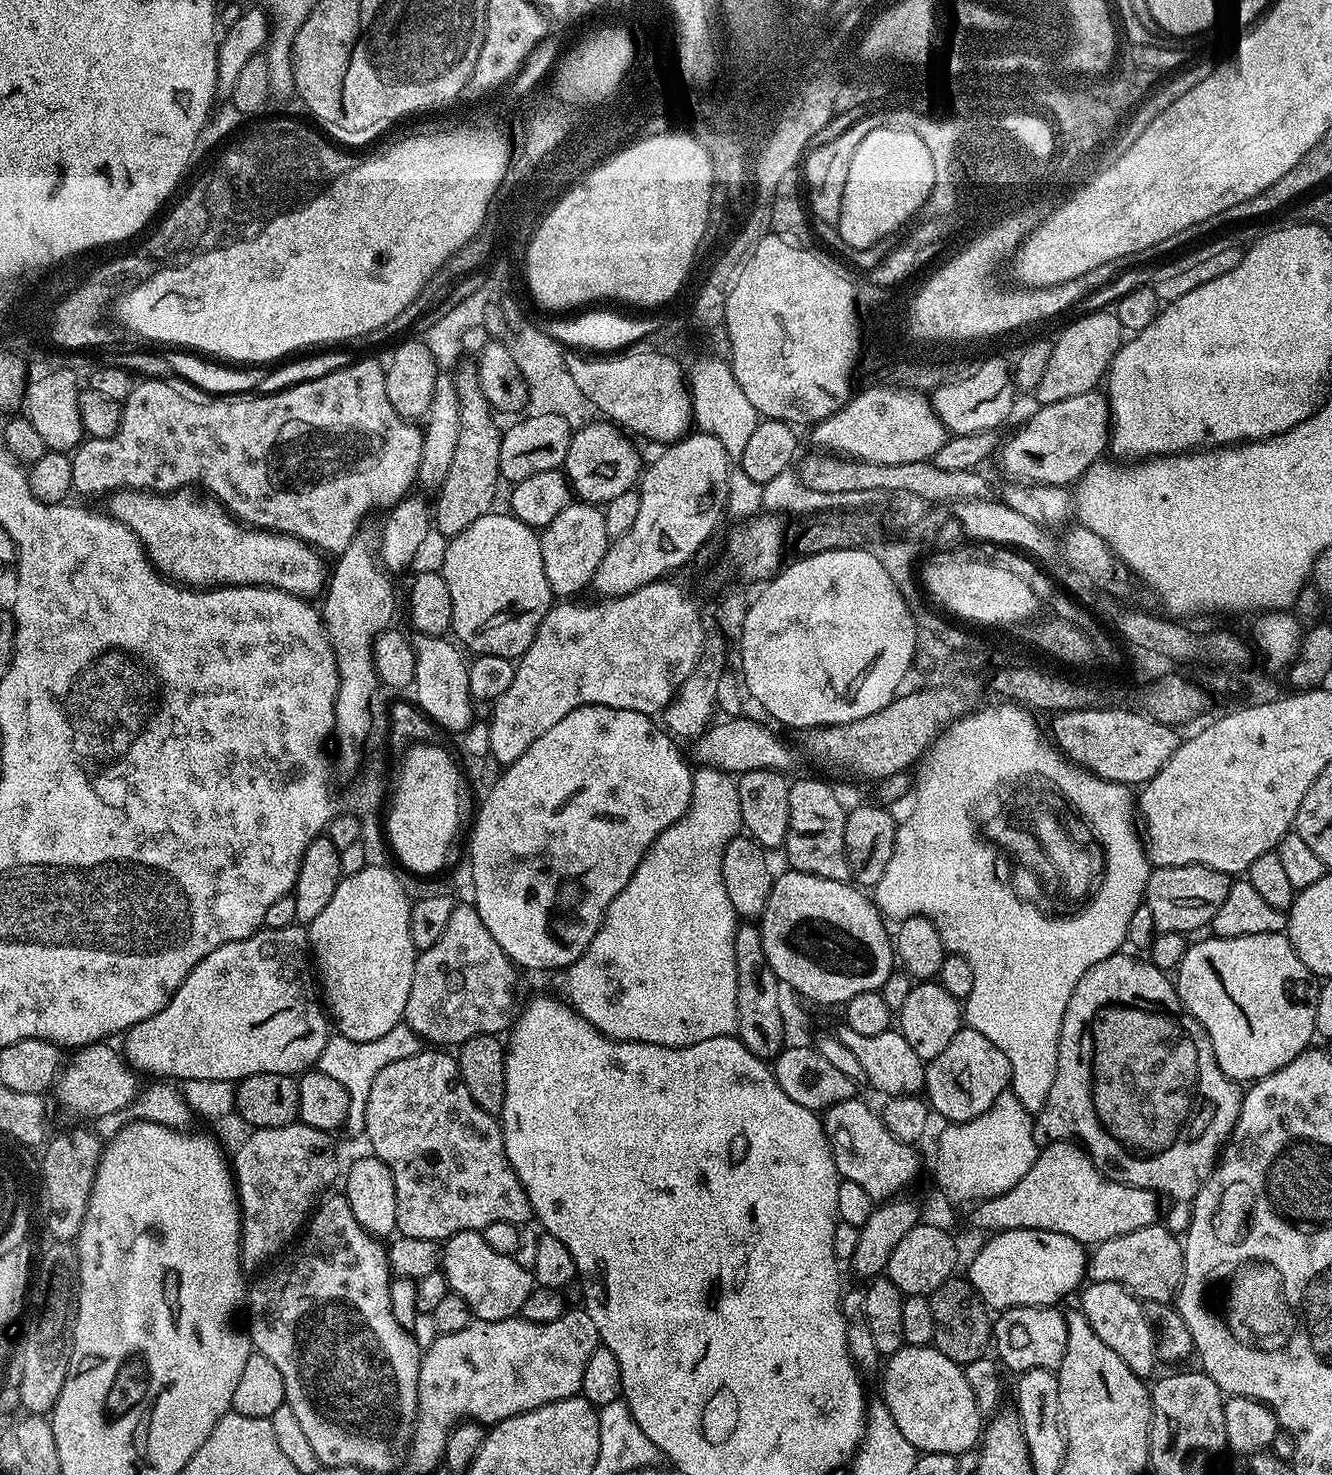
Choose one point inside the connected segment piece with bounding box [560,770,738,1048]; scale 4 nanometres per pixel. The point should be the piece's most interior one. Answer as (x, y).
(662, 970)

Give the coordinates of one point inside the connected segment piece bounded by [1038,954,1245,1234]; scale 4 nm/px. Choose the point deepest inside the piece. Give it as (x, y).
(1138, 1088)

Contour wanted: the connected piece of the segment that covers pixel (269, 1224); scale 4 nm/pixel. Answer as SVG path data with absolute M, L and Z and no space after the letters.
M297 1122L286 1126L278 1126L277 1128L257 1128L249 1131L249 1133L249 1136L241 1142L240 1149L236 1152L236 1160L234 1156L234 1179L236 1194L240 1197L240 1262L245 1269L251 1270L251 1268L260 1267L260 1269L263 1269L265 1267L263 1264L267 1260L274 1259L292 1239L295 1241L301 1235L302 1229L307 1225L318 1201L331 1189L328 1187L331 1186L332 1179L337 1179L338 1173L336 1170L336 1149L333 1141L328 1141L331 1140L329 1133L318 1130L314 1126L306 1126Z

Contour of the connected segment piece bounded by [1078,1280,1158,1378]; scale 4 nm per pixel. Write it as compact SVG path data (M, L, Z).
M1093 1280L1083 1285L1079 1296L1079 1311L1084 1313L1086 1322L1094 1326L1094 1334L1098 1334L1098 1338L1102 1338L1102 1342L1106 1342L1106 1346L1110 1346L1110 1350L1114 1350L1114 1354L1118 1354L1118 1358L1122 1358L1122 1362L1130 1366L1135 1376L1148 1378L1148 1375L1158 1367L1158 1361L1156 1334L1148 1324L1144 1304L1118 1282Z

